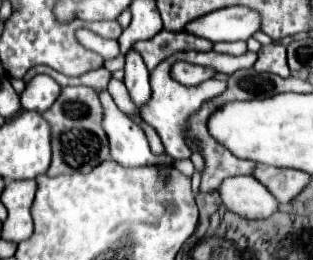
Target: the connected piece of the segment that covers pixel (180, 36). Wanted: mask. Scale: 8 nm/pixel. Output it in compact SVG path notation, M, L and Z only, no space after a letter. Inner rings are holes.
M161 30L157 36L149 38L149 40L141 40L137 42L133 48L141 50L141 56L145 60L145 66L149 70L153 70L159 62L163 62L165 58L169 58L173 52L179 50L201 50L201 52L209 52L213 46L213 42L187 34L187 32L169 32L169 30Z

